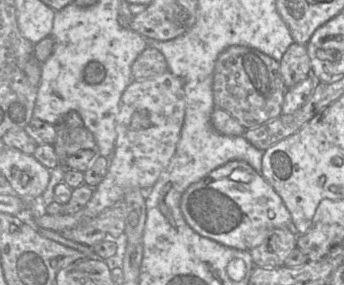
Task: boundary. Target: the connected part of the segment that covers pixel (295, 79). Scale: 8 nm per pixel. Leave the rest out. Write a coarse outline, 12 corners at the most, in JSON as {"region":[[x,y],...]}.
{"region":[[293,42],[280,60],[286,91],[310,70],[306,45]]}

